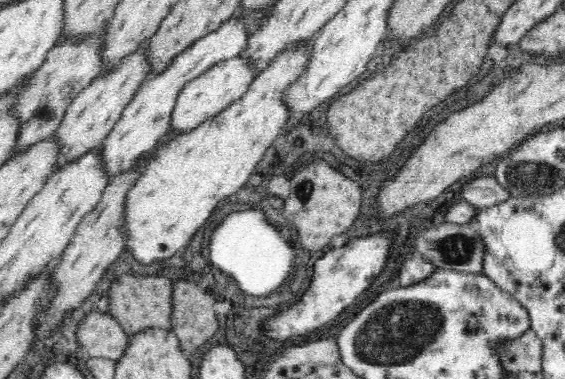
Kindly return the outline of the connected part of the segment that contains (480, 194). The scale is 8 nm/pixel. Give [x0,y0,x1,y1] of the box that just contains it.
[461,175,510,209]

